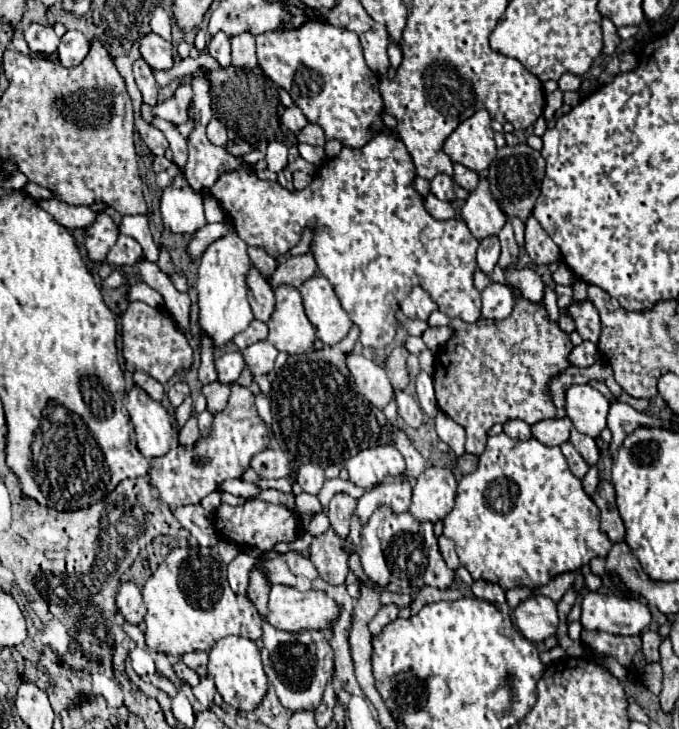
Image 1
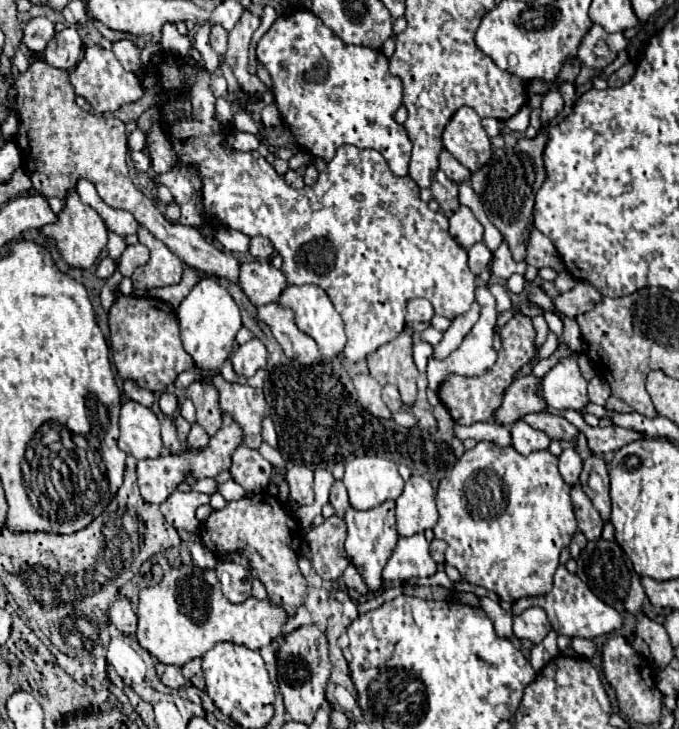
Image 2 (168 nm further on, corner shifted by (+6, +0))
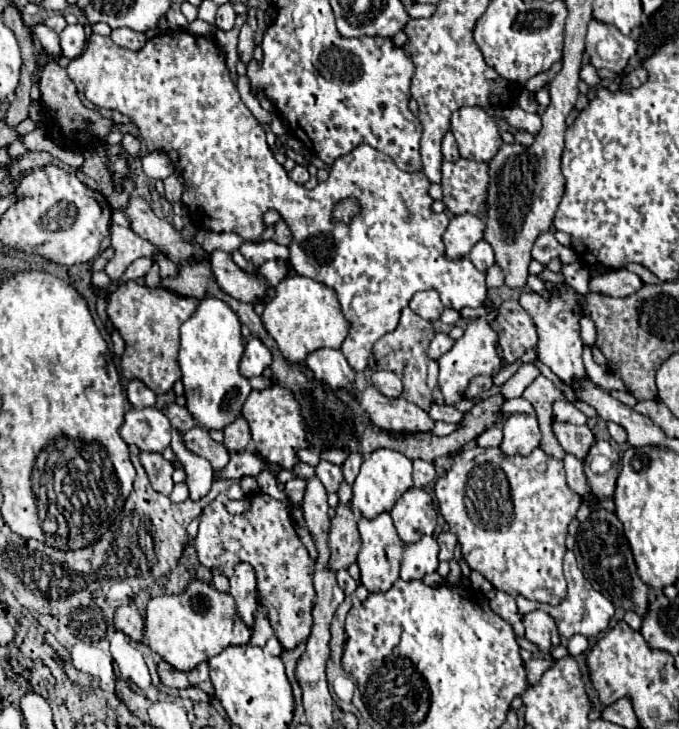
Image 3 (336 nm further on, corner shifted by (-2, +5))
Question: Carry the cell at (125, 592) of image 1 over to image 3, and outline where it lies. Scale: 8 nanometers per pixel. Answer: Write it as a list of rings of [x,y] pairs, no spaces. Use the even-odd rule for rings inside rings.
[[[125,604],[115,612],[115,628],[123,634],[127,634],[131,640],[141,642],[143,640],[144,618],[137,612],[135,606]]]

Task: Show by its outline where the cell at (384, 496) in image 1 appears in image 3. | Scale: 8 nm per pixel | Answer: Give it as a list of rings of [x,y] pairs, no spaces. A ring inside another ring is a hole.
[[[385,512],[373,520],[361,518],[359,520],[359,532],[363,538],[363,546],[357,556],[357,564],[361,570],[359,582],[369,590],[369,592],[385,592],[393,586],[393,582],[399,578],[399,566],[401,566],[401,552],[403,552],[403,542],[397,536],[397,530],[393,526],[391,516]]]

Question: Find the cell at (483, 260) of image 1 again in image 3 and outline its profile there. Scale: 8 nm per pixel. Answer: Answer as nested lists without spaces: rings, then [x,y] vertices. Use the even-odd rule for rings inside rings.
[[[481,240],[481,242],[477,242],[477,244],[473,246],[473,250],[469,252],[469,260],[475,264],[475,268],[477,268],[479,272],[485,272],[487,268],[491,268],[491,266],[495,264],[493,250],[491,250],[491,246],[489,246],[485,240]]]

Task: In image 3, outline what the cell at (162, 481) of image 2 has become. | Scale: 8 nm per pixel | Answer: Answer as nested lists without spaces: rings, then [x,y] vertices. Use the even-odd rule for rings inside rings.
[[[141,452],[139,460],[141,460],[141,464],[149,476],[151,486],[159,494],[169,496],[173,490],[173,480],[171,480],[171,474],[175,470],[173,464],[169,464],[161,454],[151,454],[151,452]]]

